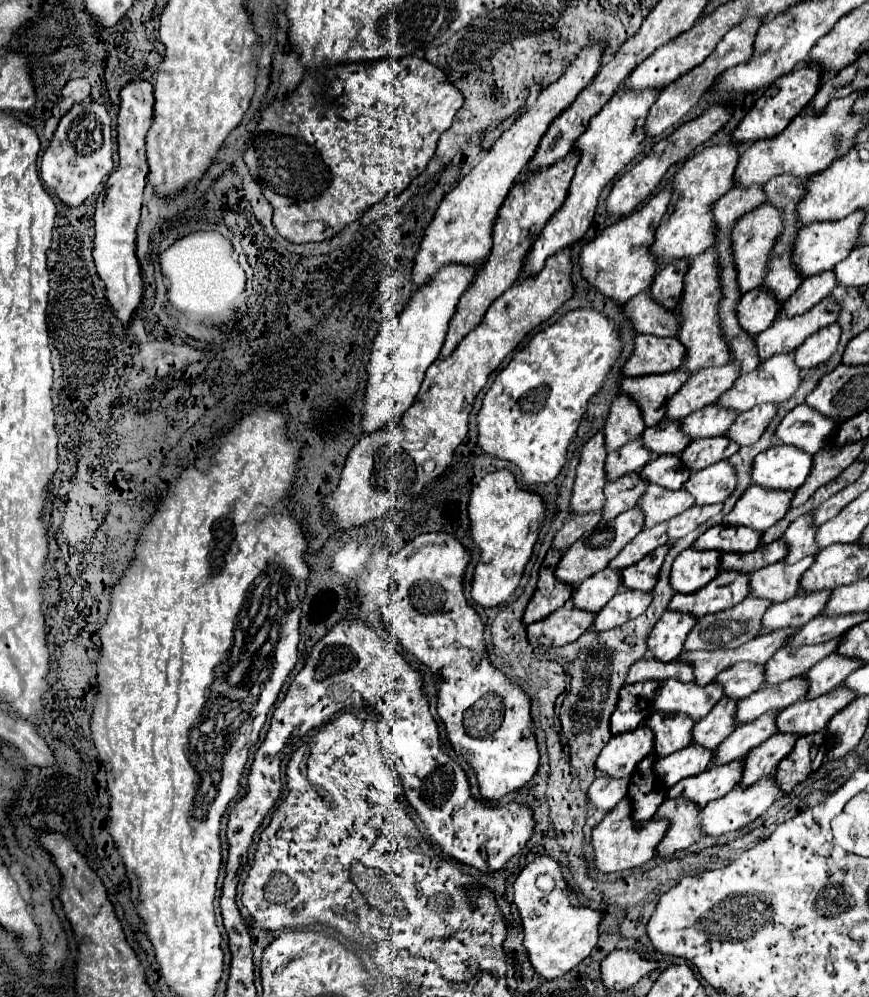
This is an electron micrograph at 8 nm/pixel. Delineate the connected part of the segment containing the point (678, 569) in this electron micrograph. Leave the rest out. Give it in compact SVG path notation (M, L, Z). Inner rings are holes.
M684 550L672 564L672 588L682 594L692 594L708 584L720 572L720 550Z

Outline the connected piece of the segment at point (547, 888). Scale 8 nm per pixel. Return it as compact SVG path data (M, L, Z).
M538 856L530 862L514 882L514 902L522 916L524 946L530 954L530 962L546 980L554 980L570 972L596 946L602 910L592 910L576 902L558 860Z

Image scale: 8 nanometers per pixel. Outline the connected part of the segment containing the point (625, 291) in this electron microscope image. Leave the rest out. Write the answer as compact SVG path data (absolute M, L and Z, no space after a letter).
M666 184L656 196L650 198L646 206L632 212L624 220L608 226L590 244L586 244L580 254L584 280L596 286L604 296L622 304L634 298L636 294L648 290L656 272L660 270L658 258L650 252L650 246L654 242L654 232L670 206L670 196L672 196L672 184Z

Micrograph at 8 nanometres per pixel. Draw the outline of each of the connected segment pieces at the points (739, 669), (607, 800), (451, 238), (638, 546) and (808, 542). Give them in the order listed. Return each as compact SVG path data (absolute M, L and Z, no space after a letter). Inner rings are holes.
M738 662L728 670L720 672L714 682L720 682L724 686L726 696L740 700L744 696L750 696L764 684L764 666Z
M606 774L598 776L588 790L590 802L596 808L610 812L628 794L628 782L630 782L628 778L612 778Z
M604 42L588 44L586 48L582 48L578 58L566 68L566 72L542 90L536 104L520 114L520 118L506 132L502 132L488 154L466 176L462 176L462 180L448 196L444 196L416 254L416 266L412 270L416 288L422 286L444 264L480 264L486 260L492 248L492 228L498 218L498 210L512 188L512 182L532 160L552 120L562 114L564 108L594 80L606 48L608 46Z
M658 524L654 528L644 528L612 562L608 568L616 568L622 570L626 566L632 566L634 562L642 560L644 556L648 556L652 550L656 550L658 546L664 546L668 542L668 524Z
M812 514L796 518L784 532L784 542L788 542L790 548L790 554L786 558L788 564L794 564L806 556L816 556L820 552L820 546L816 542L816 528Z

